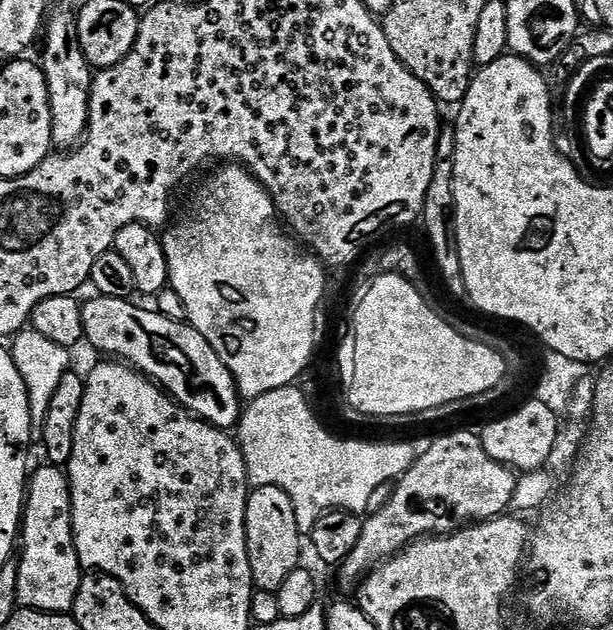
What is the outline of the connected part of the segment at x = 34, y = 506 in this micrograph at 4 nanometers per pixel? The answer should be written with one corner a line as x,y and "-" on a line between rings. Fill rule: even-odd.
42,464
27,479
25,509
19,531
17,605
48,614
69,614
83,577
73,539
73,505
69,475
60,466

